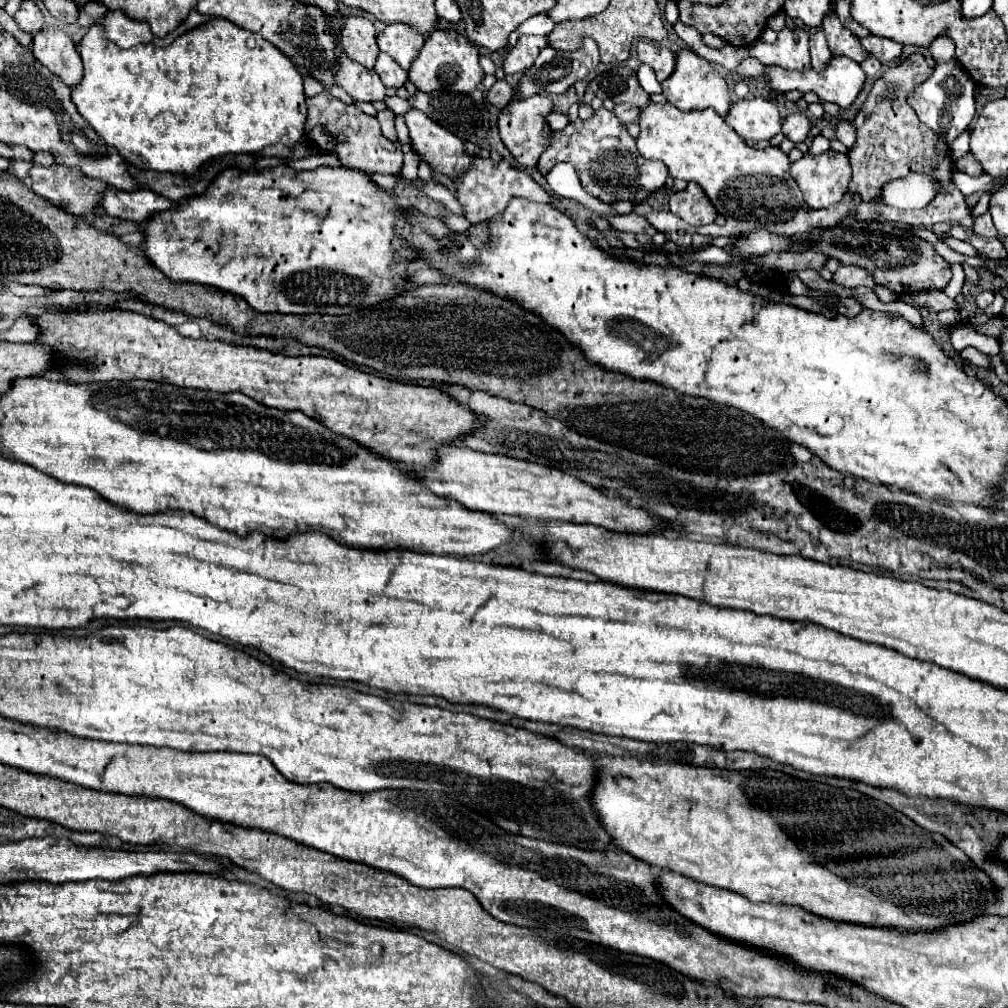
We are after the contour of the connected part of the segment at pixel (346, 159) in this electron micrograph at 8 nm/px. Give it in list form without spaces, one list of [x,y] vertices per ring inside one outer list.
[[[319,92],[313,98],[307,98],[307,124],[305,140],[321,152],[335,154],[345,168],[357,168],[369,174],[399,174],[403,164],[403,152],[395,150],[393,144],[381,134],[377,118],[363,114],[357,106],[349,106],[339,98],[333,98],[329,92]]]

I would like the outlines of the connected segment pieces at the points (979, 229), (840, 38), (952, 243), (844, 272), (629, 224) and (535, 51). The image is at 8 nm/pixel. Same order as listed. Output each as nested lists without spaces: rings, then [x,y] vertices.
[[[989,213],[981,214],[981,216],[975,218],[975,234],[979,234],[979,236],[997,236]]]
[[[831,16],[831,18],[825,18],[825,24],[823,24],[823,32],[827,36],[827,42],[829,42],[829,50],[833,56],[847,56],[847,58],[853,58],[855,62],[863,62],[867,56],[865,56],[865,50],[861,48],[857,36],[853,36],[839,20],[837,16]]]
[[[943,236],[941,240],[943,240],[951,250],[955,250],[955,252],[959,252],[959,254],[965,254],[965,256],[979,256],[977,250],[975,250],[971,244],[963,242],[963,240],[955,240],[955,238],[951,238],[951,236]]]
[[[841,266],[835,274],[833,274],[833,282],[847,286],[847,288],[855,288],[855,286],[867,286],[867,288],[875,288],[875,280],[873,276],[859,266]]]
[[[625,214],[625,216],[613,216],[609,218],[609,222],[621,230],[621,232],[629,232],[629,234],[649,234],[653,236],[657,230],[651,228],[645,220],[645,216],[639,216],[639,214]]]
[[[519,36],[517,44],[509,50],[503,70],[505,74],[515,74],[515,72],[525,72],[527,68],[533,66],[535,58],[543,48],[547,48],[547,36]]]

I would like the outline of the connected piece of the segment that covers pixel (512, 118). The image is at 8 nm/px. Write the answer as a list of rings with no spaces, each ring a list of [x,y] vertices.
[[[529,96],[529,98],[519,98],[519,100],[513,100],[513,104],[505,106],[499,114],[499,134],[501,134],[501,140],[503,144],[507,146],[507,150],[511,152],[511,156],[523,164],[523,166],[537,166],[537,160],[541,156],[541,152],[549,146],[549,138],[551,138],[551,130],[545,122],[545,116],[553,110],[553,104],[551,104],[551,98],[547,96]]]

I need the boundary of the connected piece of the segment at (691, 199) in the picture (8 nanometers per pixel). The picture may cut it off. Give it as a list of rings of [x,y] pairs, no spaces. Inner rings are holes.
[[[689,182],[683,192],[675,192],[669,200],[669,206],[675,216],[679,216],[691,226],[711,224],[717,218],[717,210],[709,202],[709,196],[695,182]]]

